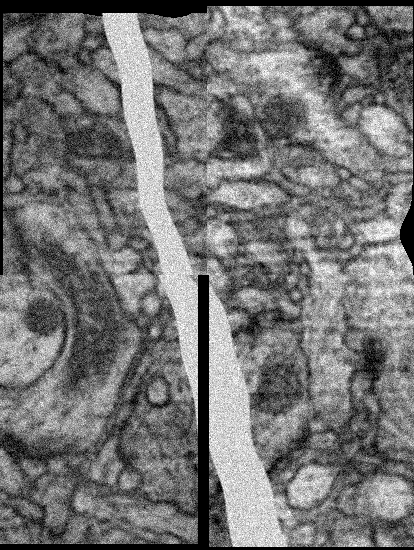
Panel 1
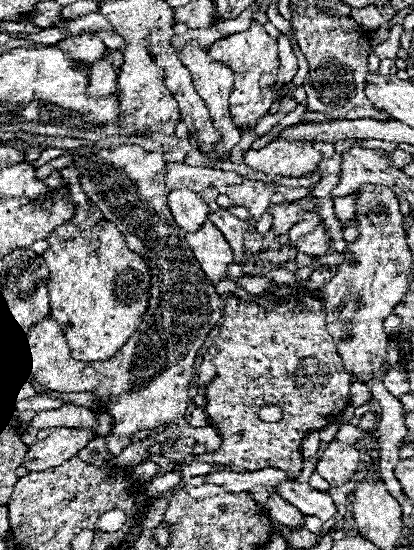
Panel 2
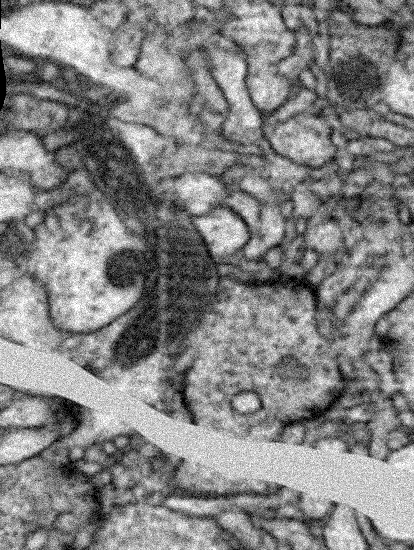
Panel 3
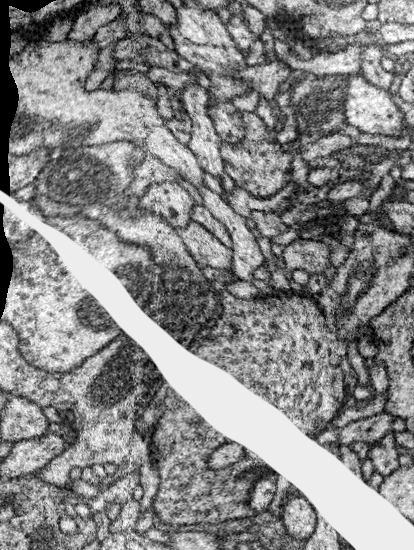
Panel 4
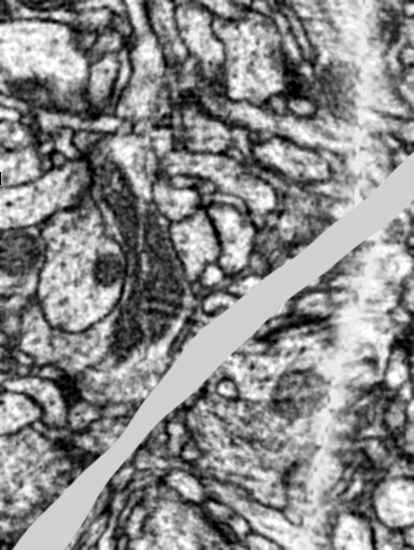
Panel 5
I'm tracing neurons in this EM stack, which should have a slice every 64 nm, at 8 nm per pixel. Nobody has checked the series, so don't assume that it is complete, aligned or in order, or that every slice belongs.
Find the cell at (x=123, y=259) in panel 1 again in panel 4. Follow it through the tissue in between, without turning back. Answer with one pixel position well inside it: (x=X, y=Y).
(x=172, y=202)

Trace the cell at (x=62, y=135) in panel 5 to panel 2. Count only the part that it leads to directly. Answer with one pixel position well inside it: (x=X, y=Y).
(x=102, y=293)

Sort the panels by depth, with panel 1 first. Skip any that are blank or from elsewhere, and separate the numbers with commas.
1, 5, 2, 3, 4

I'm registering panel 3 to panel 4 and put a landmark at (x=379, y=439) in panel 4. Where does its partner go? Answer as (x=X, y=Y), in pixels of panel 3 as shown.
(x=387, y=419)

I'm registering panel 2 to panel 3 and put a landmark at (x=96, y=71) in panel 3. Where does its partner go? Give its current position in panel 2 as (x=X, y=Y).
(x=79, y=101)

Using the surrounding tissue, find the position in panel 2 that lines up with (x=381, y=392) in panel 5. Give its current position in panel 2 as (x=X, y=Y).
(x=384, y=396)

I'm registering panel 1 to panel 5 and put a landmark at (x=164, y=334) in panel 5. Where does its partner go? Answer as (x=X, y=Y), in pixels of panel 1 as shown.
(x=111, y=373)

